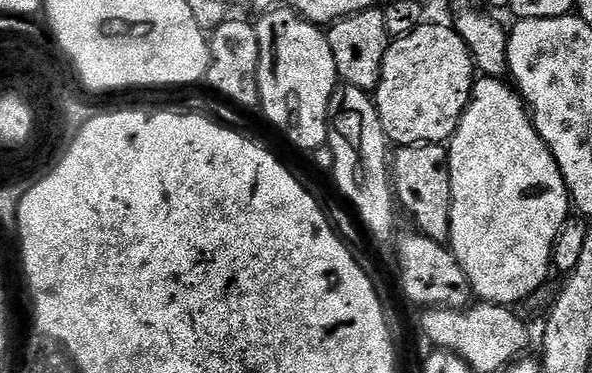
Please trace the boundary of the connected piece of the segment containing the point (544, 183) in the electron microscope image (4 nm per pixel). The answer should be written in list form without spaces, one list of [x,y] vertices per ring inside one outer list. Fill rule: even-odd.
[[[482,76],[475,79],[474,88],[470,91],[470,102],[466,106],[454,135],[448,141],[450,154],[450,239],[448,247],[458,260],[459,266],[470,283],[470,291],[479,301],[487,304],[501,304],[503,306],[518,306],[521,300],[526,300],[546,280],[546,275],[552,272],[550,255],[552,254],[552,242],[556,242],[556,234],[560,234],[560,226],[572,215],[572,201],[570,191],[566,189],[564,178],[558,169],[556,158],[548,150],[548,146],[540,138],[538,131],[534,129],[533,122],[526,111],[526,104],[521,96],[505,79],[492,76]]]

